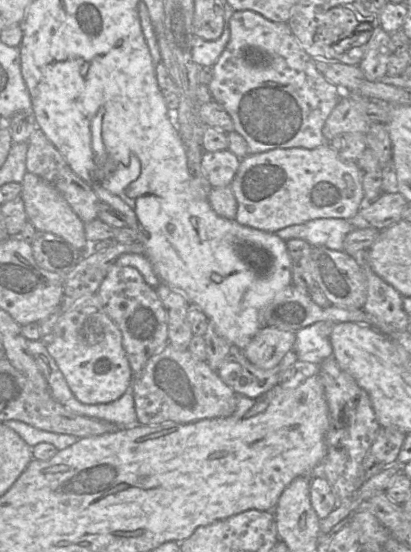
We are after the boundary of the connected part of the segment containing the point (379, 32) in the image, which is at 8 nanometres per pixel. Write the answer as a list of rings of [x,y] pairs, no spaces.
[[[382,27],[376,29],[370,40],[370,48],[359,67],[368,81],[374,82],[387,75],[387,66],[393,55],[390,49],[391,34]]]

